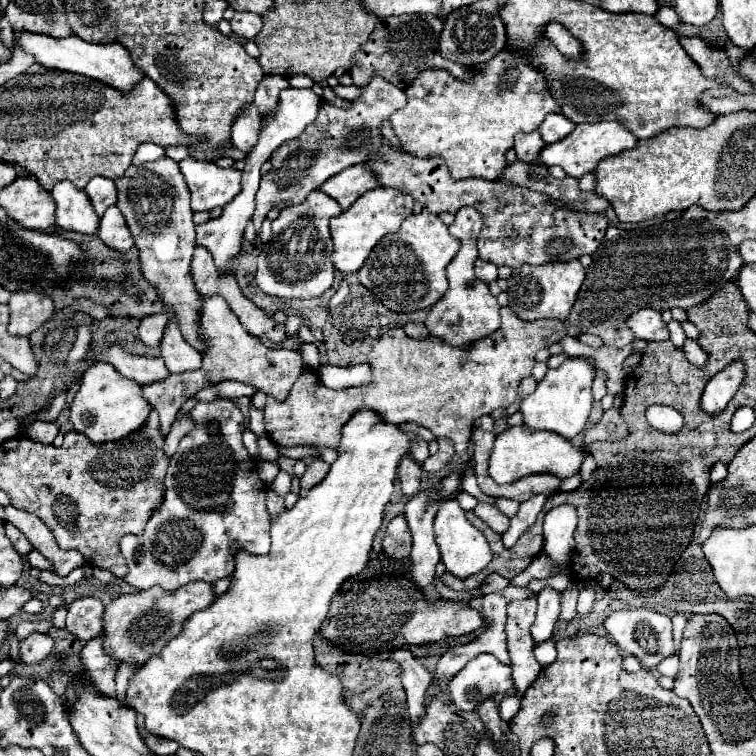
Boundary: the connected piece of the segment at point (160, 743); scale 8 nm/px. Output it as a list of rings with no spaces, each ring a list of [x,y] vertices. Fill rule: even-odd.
[[[137,715],[137,727],[139,727],[141,739],[145,741],[145,745],[153,753],[157,753],[157,755],[169,755],[169,753],[175,753],[179,749],[179,743],[177,741],[169,741],[169,739],[163,739],[163,737],[155,737],[149,731],[145,731],[145,723],[143,723],[143,717],[141,715]]]

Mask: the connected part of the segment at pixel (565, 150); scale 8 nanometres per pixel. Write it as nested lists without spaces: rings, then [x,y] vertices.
[[[601,121],[601,123],[593,123],[593,125],[581,123],[581,125],[577,125],[575,131],[573,131],[571,135],[567,135],[565,139],[561,139],[561,141],[557,141],[557,143],[551,143],[551,145],[545,145],[545,147],[541,149],[541,153],[539,153],[539,161],[541,161],[543,165],[547,165],[547,167],[559,165],[559,167],[565,169],[567,175],[579,179],[581,175],[585,175],[585,173],[589,173],[589,171],[595,171],[597,163],[599,163],[603,157],[617,155],[617,153],[621,153],[621,151],[625,151],[625,149],[631,149],[631,147],[635,147],[635,143],[637,143],[637,137],[635,137],[631,131],[627,131],[627,129],[625,129],[621,123],[617,123],[617,121]]]

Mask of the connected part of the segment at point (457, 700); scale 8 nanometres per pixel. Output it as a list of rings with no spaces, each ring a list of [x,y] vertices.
[[[483,653],[473,657],[451,681],[449,681],[449,695],[451,695],[451,703],[457,711],[465,713],[465,711],[475,711],[475,707],[487,699],[489,695],[497,695],[497,693],[507,693],[513,687],[513,679],[511,679],[511,667],[503,665],[497,657]]]

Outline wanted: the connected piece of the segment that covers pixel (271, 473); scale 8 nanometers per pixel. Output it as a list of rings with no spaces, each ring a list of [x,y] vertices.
[[[259,461],[259,465],[257,465],[257,473],[259,473],[261,481],[269,485],[269,483],[277,477],[277,473],[279,473],[279,465],[277,465],[277,463],[269,463],[269,461]]]

